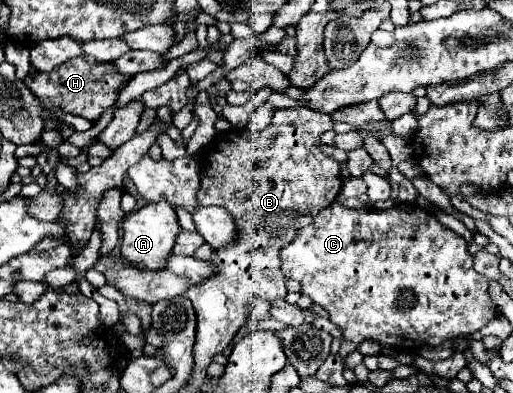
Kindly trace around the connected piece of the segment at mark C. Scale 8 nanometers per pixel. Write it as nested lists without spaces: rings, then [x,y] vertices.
[[[333,203],[329,205],[325,211],[321,211],[317,215],[317,219],[313,219],[313,223],[301,227],[295,235],[295,239],[281,251],[281,269],[287,277],[293,277],[301,283],[301,293],[307,295],[313,303],[321,305],[329,319],[341,329],[343,333],[343,343],[341,343],[341,349],[339,349],[339,357],[345,359],[349,353],[353,353],[363,341],[375,341],[379,345],[389,345],[389,347],[419,347],[419,345],[431,345],[431,347],[437,347],[441,345],[443,341],[447,339],[455,339],[459,335],[469,335],[477,329],[481,329],[489,319],[493,319],[497,315],[497,307],[495,303],[491,301],[489,297],[489,281],[479,275],[475,269],[473,269],[473,257],[471,253],[467,251],[467,241],[463,237],[459,237],[455,231],[443,227],[437,217],[421,207],[393,207],[393,209],[385,209],[385,211],[379,211],[379,209],[371,209],[371,211],[355,211],[355,209],[347,209],[343,207],[341,203]]]

